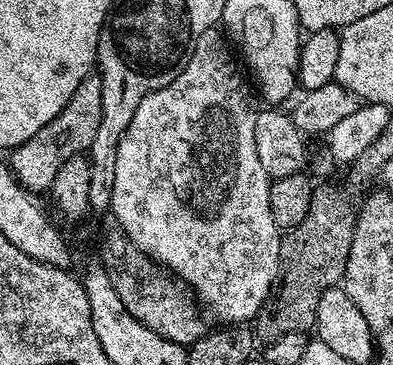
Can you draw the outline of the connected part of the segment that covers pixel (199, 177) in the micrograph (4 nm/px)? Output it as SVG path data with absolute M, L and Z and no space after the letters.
M218 27L205 30L205 34L197 38L197 46L189 58L189 66L185 66L185 70L181 70L181 74L177 74L177 78L173 78L169 86L161 86L161 90L153 90L153 94L145 94L145 98L141 98L141 106L137 106L137 114L133 114L129 130L125 130L117 146L117 170L113 174L113 190L109 205L109 212L115 215L115 220L119 223L116 225L144 254L152 256L166 271L178 276L208 309L211 307L223 319L220 321L231 326L254 321L255 315L259 313L259 307L271 295L271 289L281 268L279 262L281 229L273 222L273 214L269 210L271 180L265 174L265 170L261 170L261 158L257 158L257 142L253 138L257 108L256 105L251 105L251 88L247 85L246 78L248 79L228 37Z

